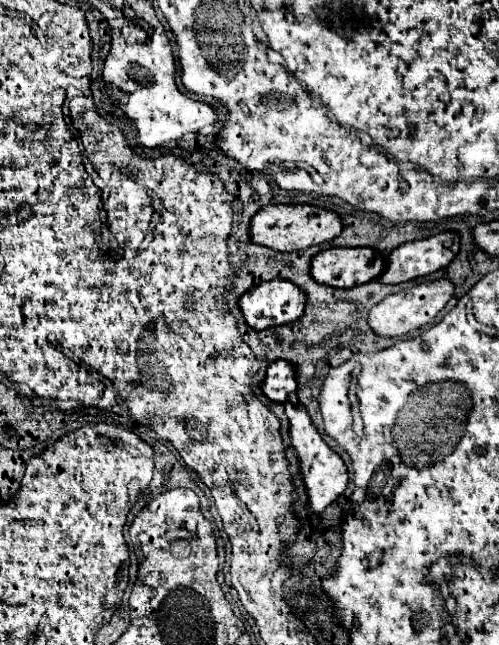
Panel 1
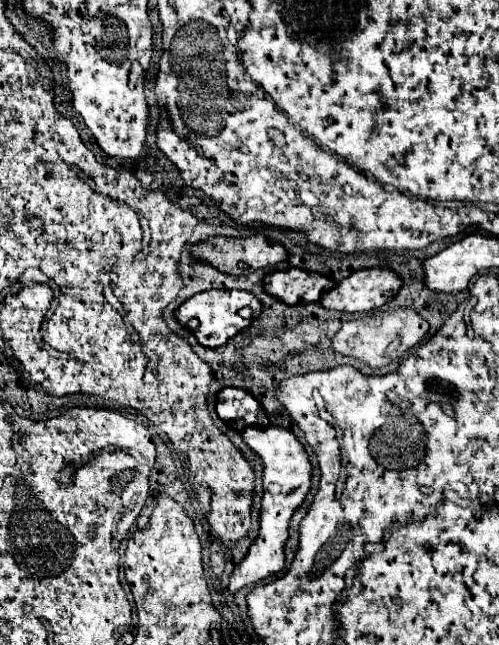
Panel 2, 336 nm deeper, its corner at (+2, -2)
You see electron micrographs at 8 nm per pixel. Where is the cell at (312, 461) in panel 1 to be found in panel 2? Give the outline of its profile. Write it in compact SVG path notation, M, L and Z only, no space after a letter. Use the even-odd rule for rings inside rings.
M279 426L267 428L247 428L241 432L243 442L261 458L263 464L263 496L261 496L261 514L259 514L259 536L249 546L245 558L235 566L227 590L235 594L243 586L251 586L263 578L269 578L283 570L285 552L283 546L287 542L289 520L293 512L303 504L309 488L311 488L311 464L293 432L283 430Z

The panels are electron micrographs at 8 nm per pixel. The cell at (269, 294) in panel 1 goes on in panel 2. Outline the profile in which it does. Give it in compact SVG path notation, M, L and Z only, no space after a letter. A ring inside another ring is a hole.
M211 290L211 292L199 292L199 294L191 296L173 314L181 326L185 326L189 332L193 332L193 336L197 338L197 342L201 346L219 348L229 338L233 338L237 332L241 332L243 328L249 326L247 318L239 316L241 308L251 308L253 318L257 318L259 300L251 292L243 292L243 290Z

